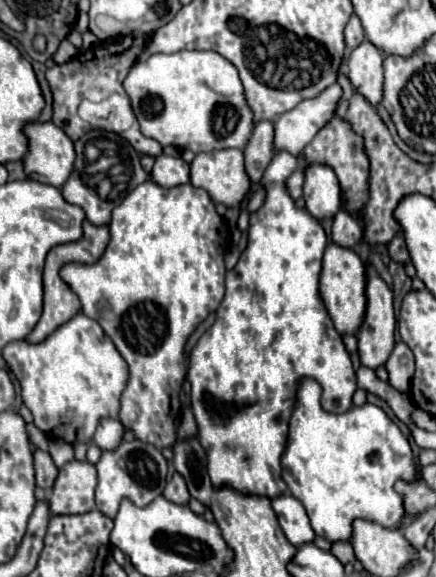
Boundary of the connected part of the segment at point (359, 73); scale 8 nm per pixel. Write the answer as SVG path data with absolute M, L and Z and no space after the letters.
M368 40L358 44L348 56L348 78L372 106L382 100L382 60L382 52Z

